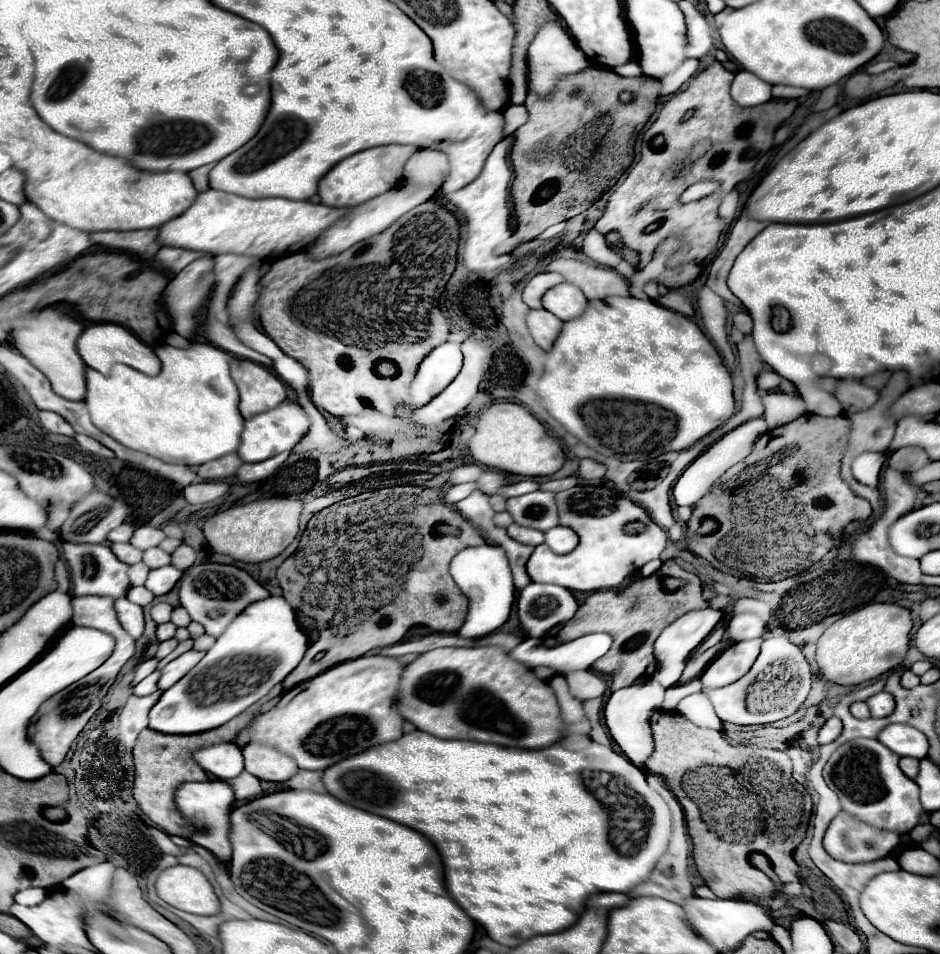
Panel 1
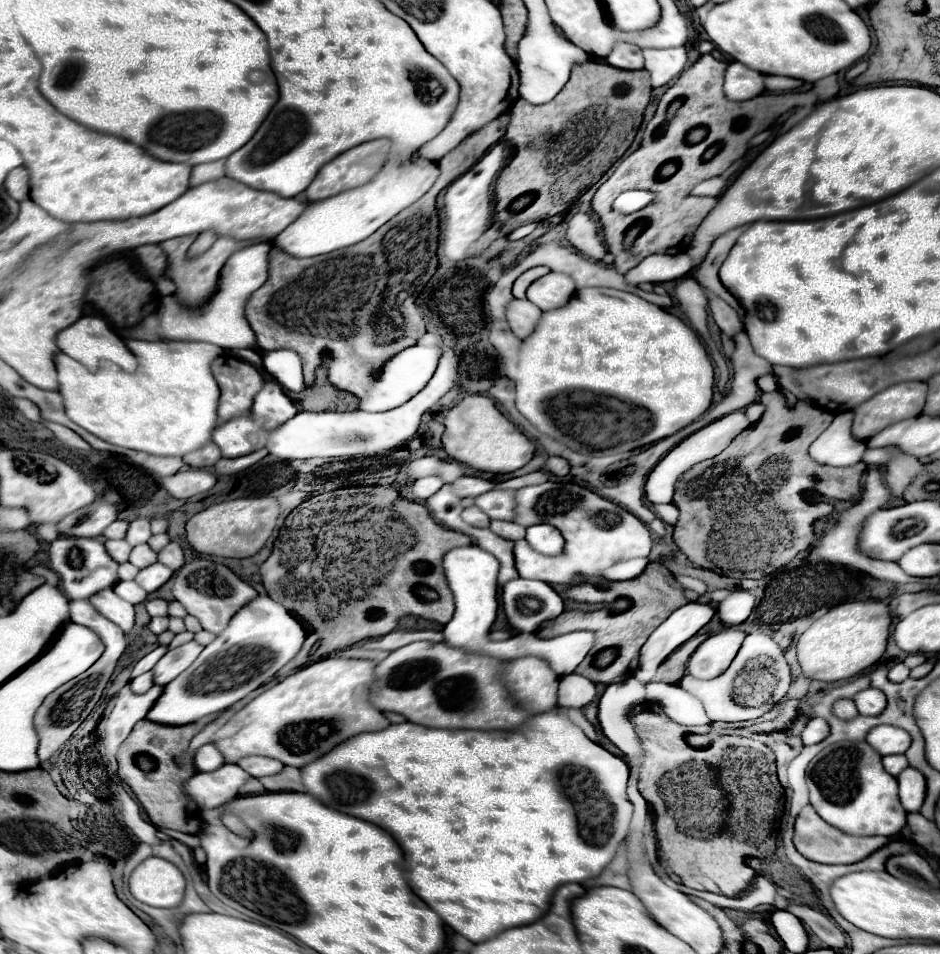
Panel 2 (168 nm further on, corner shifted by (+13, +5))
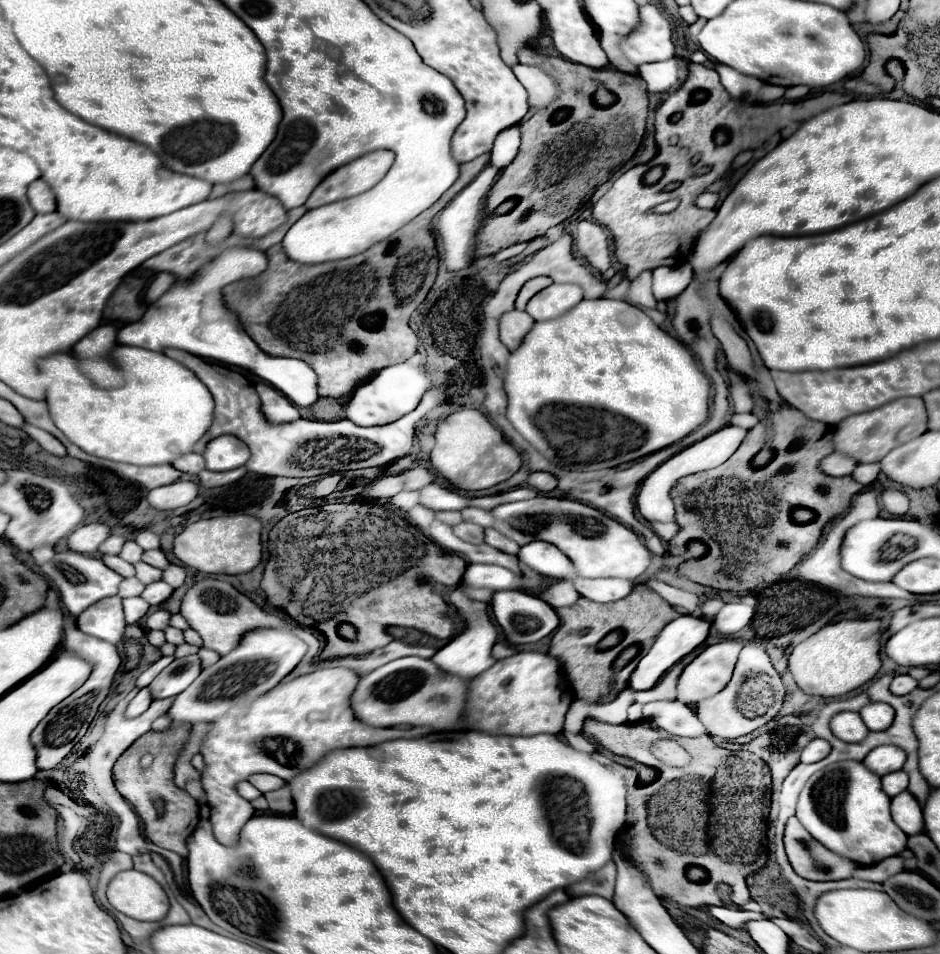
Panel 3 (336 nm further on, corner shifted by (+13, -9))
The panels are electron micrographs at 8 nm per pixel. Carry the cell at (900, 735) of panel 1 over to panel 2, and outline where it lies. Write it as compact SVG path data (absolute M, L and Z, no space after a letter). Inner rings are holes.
M875 726L867 734L869 746L873 746L881 756L889 754L903 754L911 746L911 736L895 726Z

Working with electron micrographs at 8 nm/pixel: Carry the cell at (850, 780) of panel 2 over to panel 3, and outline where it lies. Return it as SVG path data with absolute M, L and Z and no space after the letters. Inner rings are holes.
M845 760L829 764L807 780L799 796L797 818L809 834L831 852L837 852L859 866L869 866L877 860L897 856L907 844L907 834L893 822L889 804L891 798L885 796L881 778L865 768L863 762Z

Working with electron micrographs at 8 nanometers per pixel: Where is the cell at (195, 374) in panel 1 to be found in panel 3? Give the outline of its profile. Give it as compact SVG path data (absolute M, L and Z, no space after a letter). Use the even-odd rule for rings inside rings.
M115 346L113 362L121 368L125 376L125 384L111 390L97 390L91 380L85 380L77 370L77 362L73 360L71 352L53 354L39 360L41 372L47 376L47 404L57 428L81 450L115 460L125 464L137 466L155 466L155 464L173 464L179 456L189 454L195 442L209 430L213 422L213 396L205 384L183 364L175 362L173 358L133 346Z

